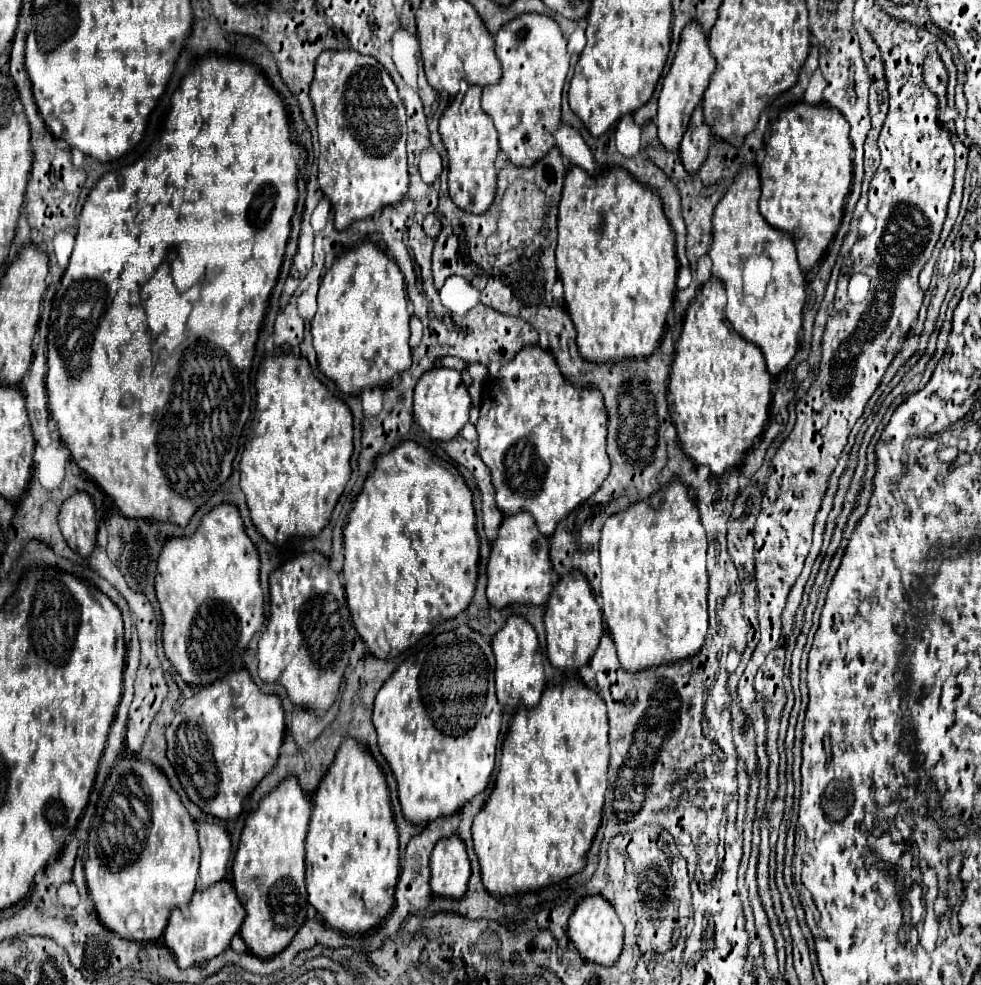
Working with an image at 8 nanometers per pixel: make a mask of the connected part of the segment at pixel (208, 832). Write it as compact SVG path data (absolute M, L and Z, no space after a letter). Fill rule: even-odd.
M202 822L198 824L198 840L202 850L200 880L208 888L226 876L230 860L230 836L222 826Z

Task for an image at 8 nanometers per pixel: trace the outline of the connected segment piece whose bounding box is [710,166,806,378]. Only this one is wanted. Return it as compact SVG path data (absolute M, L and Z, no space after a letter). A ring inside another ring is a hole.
M746 166L738 172L734 184L728 188L728 192L714 210L714 218L712 218L714 244L710 250L712 276L722 280L726 288L728 322L740 336L744 336L744 340L762 348L768 372L774 378L778 378L778 374L790 364L790 360L800 348L802 310L806 302L806 276L798 266L792 238L780 230L774 230L760 216L758 200L760 200L758 168ZM746 254L764 254L766 258L772 260L772 278L764 298L746 296L742 292L742 258Z

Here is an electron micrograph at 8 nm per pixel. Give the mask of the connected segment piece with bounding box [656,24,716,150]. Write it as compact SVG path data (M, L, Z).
M688 24L684 28L674 62L670 66L670 72L664 78L664 86L658 98L658 116L656 116L656 126L658 126L658 138L664 150L680 150L682 136L688 128L688 120L694 112L694 108L700 104L704 96L704 88L708 88L708 80L716 68L714 56L708 50L708 40L704 30L700 30L700 24Z

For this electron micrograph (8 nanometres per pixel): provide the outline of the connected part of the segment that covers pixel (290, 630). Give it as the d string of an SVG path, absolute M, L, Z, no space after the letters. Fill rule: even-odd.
M308 552L270 574L270 594L272 612L258 640L258 674L268 684L282 684L292 704L324 716L340 694L350 652L358 638L346 604L344 586L322 554Z

